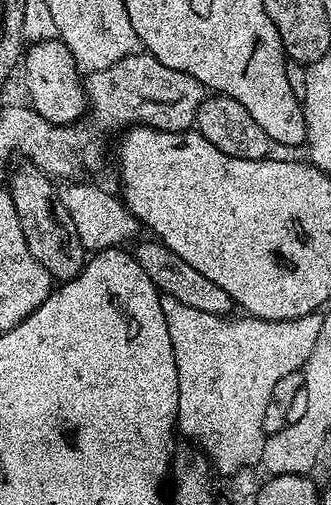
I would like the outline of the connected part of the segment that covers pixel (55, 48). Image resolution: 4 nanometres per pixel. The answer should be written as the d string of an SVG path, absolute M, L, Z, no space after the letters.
M59 37L30 44L21 60L22 71L23 87L31 98L29 106L45 117L45 121L70 125L84 118L85 92L80 82L81 72L75 65L73 53Z

